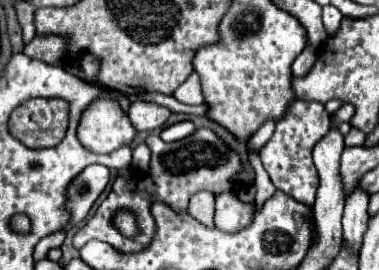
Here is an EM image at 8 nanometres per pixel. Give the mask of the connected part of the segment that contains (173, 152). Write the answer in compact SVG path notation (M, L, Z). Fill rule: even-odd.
M200 127L196 129L190 137L174 141L174 143L164 143L158 135L148 135L146 137L146 145L152 151L152 159L150 159L150 167L144 173L134 173L132 179L126 181L126 177L118 177L112 185L112 191L108 193L108 199L102 201L102 205L98 207L96 215L74 235L74 245L80 249L84 243L88 243L90 239L100 239L110 243L116 251L122 253L140 253L142 249L146 249L154 235L156 235L156 227L154 223L150 223L150 205L160 201L168 207L172 207L174 211L182 213L188 207L188 201L192 195L200 193L200 191L210 191L214 197L232 191L236 185L236 179L242 177L244 173L244 165L238 159L238 153L232 151L212 129L208 127ZM120 207L128 207L138 215L138 225L142 235L136 239L126 239L122 235L116 235L116 229L112 227L110 219L114 215L116 209Z

